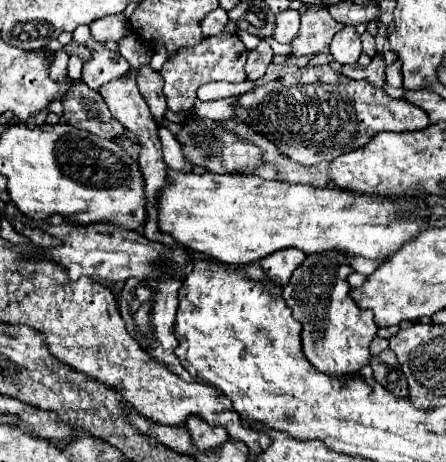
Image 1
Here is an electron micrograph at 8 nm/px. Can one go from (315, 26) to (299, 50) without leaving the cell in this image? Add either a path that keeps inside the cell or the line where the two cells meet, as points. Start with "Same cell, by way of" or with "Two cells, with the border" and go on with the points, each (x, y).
Same cell, by way of (305, 37)

